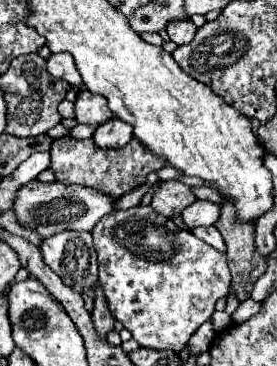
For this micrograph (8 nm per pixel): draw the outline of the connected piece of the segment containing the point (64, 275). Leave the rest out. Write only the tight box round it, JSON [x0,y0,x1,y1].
[41,232,97,292]

